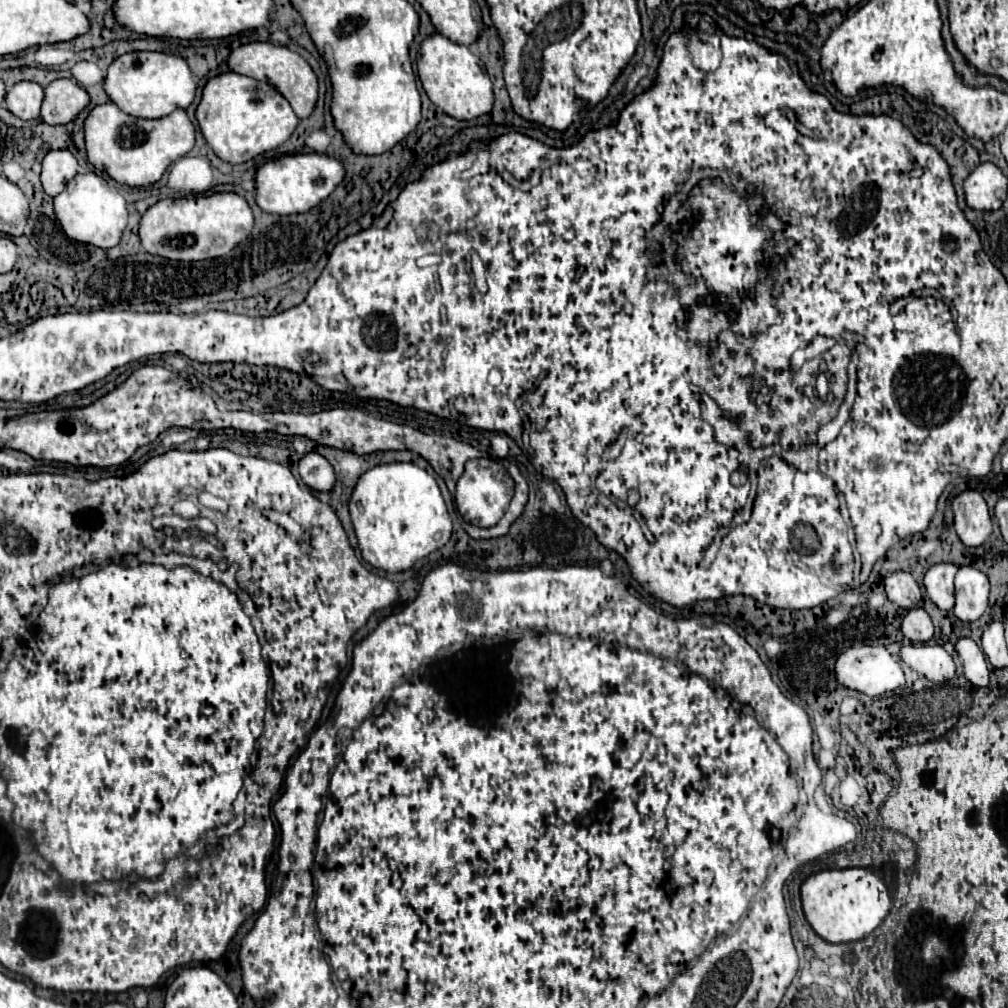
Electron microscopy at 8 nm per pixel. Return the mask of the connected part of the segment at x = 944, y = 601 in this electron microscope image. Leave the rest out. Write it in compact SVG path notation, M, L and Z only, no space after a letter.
M934 564L924 574L926 592L940 610L952 610L952 606L954 606L956 572L958 572L958 566L954 566L954 564Z

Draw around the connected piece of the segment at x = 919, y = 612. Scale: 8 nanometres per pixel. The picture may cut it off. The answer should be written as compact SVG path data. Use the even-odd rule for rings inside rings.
M912 608L902 618L902 634L910 642L928 642L934 636L930 616L922 608Z

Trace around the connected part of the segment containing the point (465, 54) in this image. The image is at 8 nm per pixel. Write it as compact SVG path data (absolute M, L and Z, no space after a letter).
M434 34L422 42L418 52L418 78L432 104L456 120L474 120L492 112L494 92L482 60L468 46L458 46L442 34Z

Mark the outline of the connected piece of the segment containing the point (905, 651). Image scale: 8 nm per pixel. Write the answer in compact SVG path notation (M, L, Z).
M908 644L900 648L900 660L910 666L914 672L926 676L934 684L950 680L956 672L956 666L950 654L940 646L926 644Z

